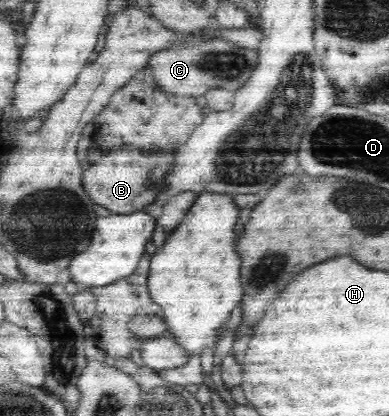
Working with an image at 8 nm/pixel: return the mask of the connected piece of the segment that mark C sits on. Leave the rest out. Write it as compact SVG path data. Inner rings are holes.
M209 39L192 45L173 45L168 49L154 52L149 59L155 84L165 93L179 97L195 97L200 100L211 89L237 92L245 84L257 66L258 54L255 50L243 48L225 39Z

